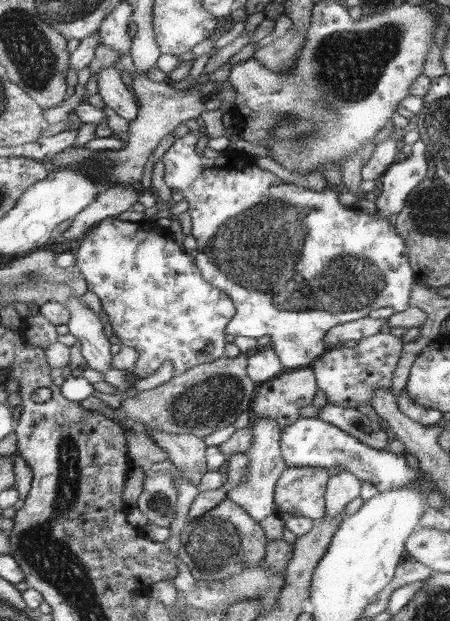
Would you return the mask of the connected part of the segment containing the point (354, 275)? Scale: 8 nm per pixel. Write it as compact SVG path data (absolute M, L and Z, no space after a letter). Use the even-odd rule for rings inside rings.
M187 133L180 139L175 138L172 146L165 152L162 157L164 161L164 180L165 184L173 191L181 192L183 198L187 200L189 216L192 220L191 236L197 240L197 252L199 255L195 258L195 265L208 284L214 288L221 289L223 293L231 298L234 305L237 306L237 315L230 322L228 332L234 337L244 336L247 338L259 339L263 336L269 336L272 339L270 348L275 351L279 357L280 363L284 370L291 370L301 367L312 367L315 359L323 355L327 350L325 339L327 332L331 328L338 327L352 321L363 319L377 308L393 308L397 313L404 312L410 307L410 293L413 291L413 282L415 274L409 263L407 246L405 239L399 236L392 221L379 217L375 214L359 214L353 210L353 206L339 206L339 194L331 190L328 184L322 192L313 191L293 183L285 183L269 170L264 170L257 165L255 156L226 148L221 151L219 156L206 158L197 153L195 145L199 135Z

